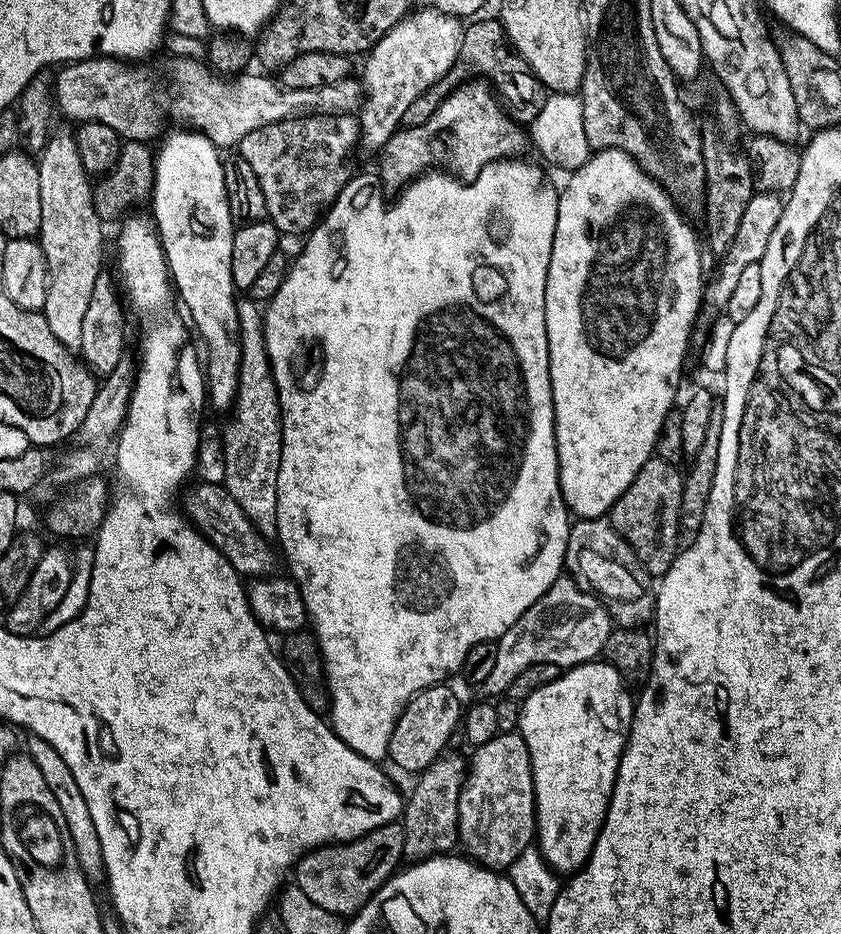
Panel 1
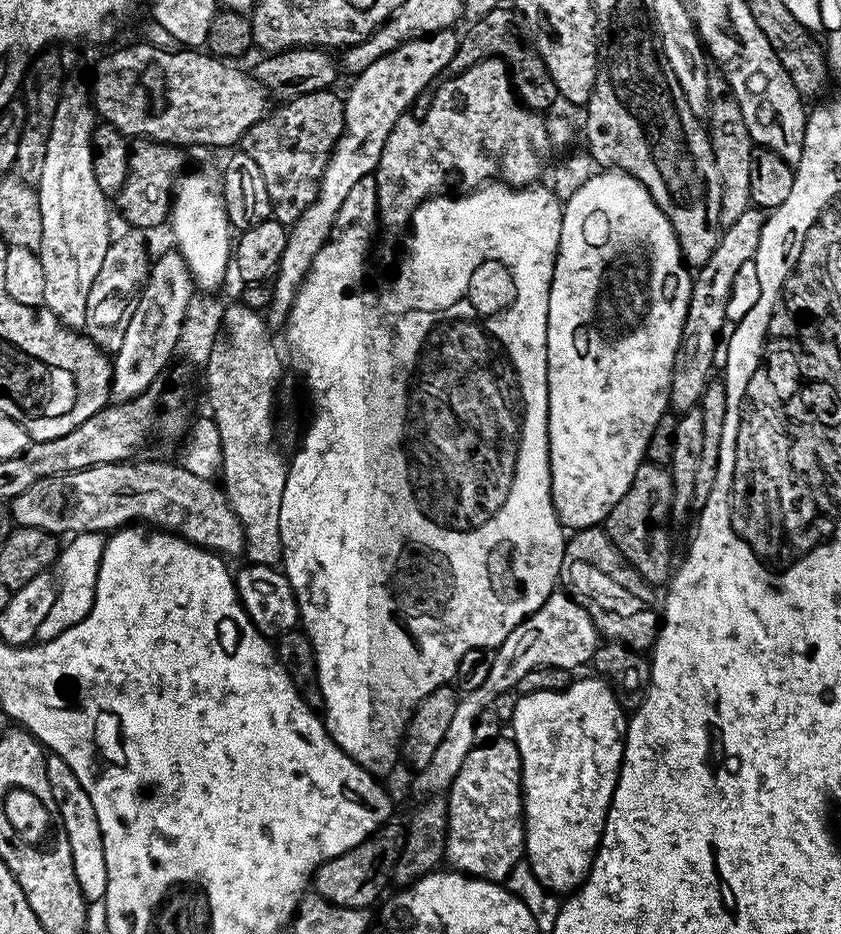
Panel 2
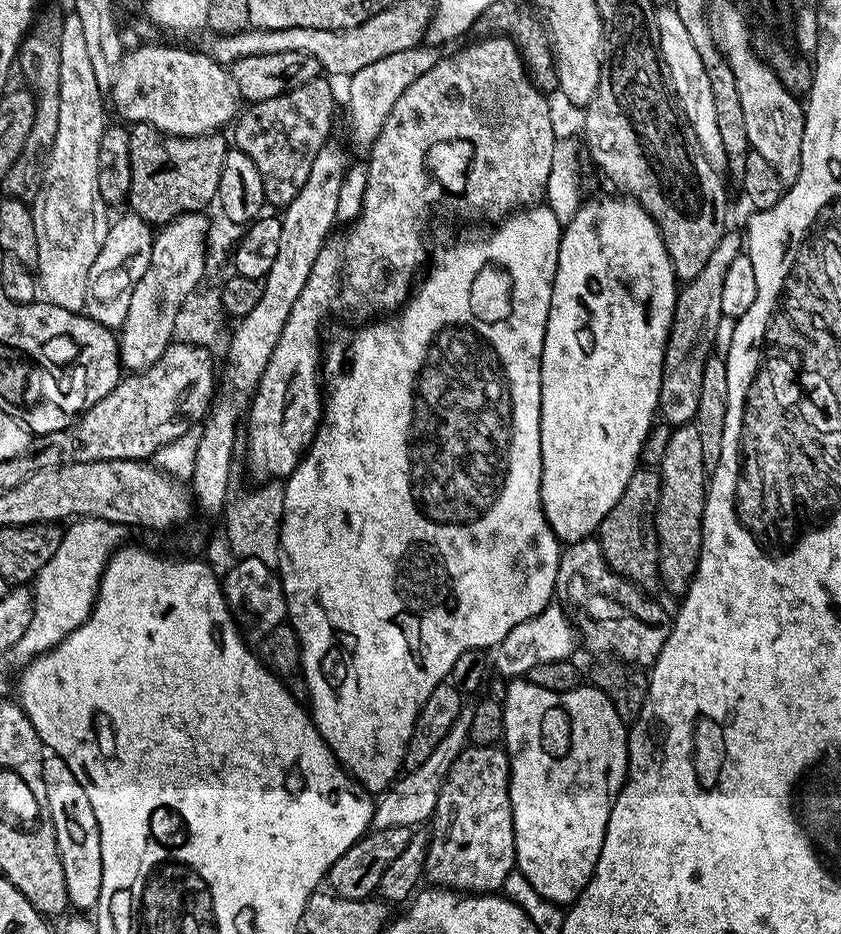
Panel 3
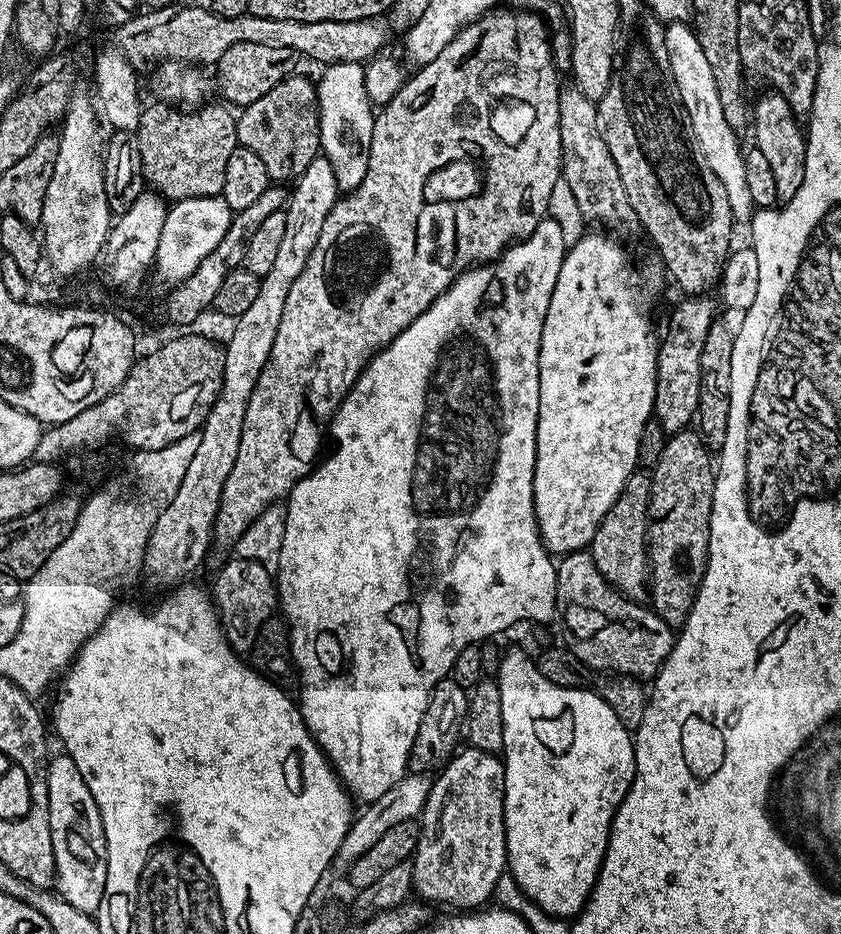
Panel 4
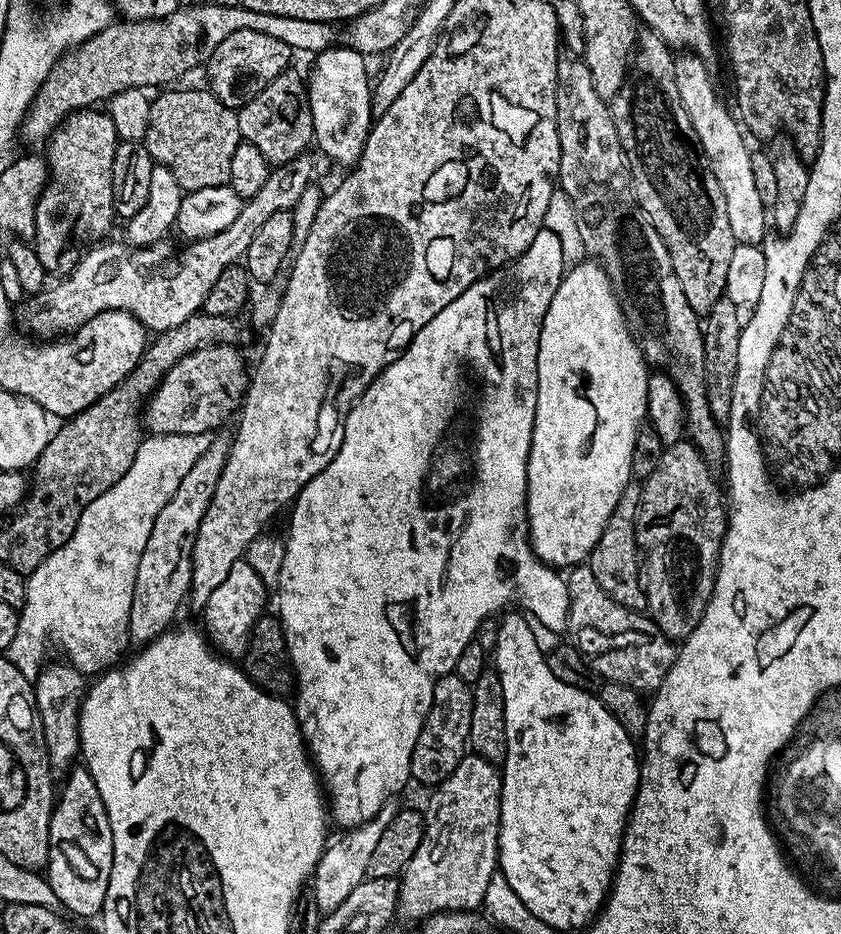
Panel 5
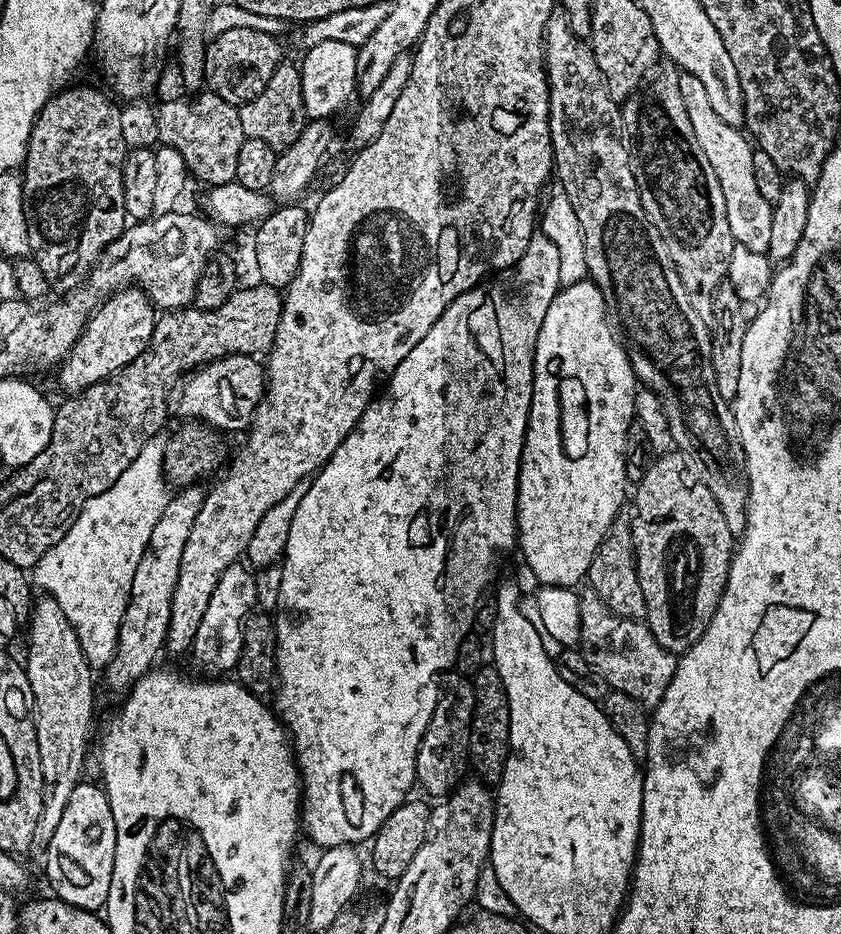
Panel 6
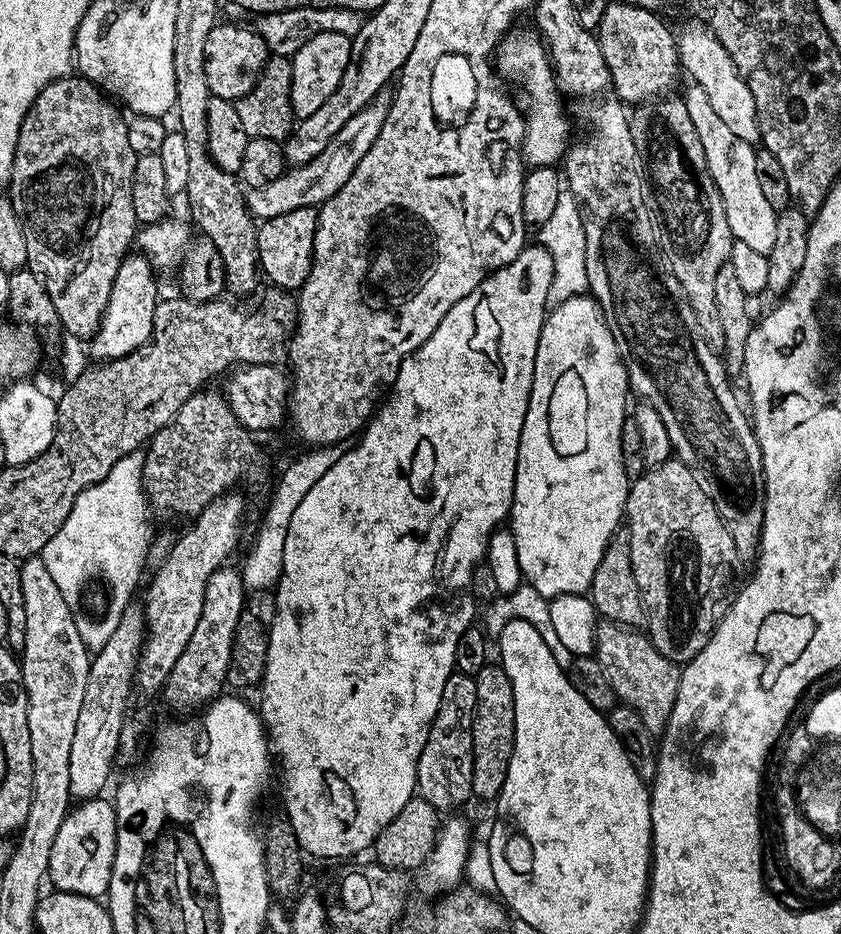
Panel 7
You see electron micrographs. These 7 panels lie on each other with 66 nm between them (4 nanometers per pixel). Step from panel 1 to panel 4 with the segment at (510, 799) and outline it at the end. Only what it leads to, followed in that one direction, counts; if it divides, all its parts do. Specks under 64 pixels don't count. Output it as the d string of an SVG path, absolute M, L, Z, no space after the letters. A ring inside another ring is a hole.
M471 746L461 747L432 780L432 789L418 823L420 840L410 860L415 895L421 901L436 906L453 904L456 910L476 910L487 905L493 899L498 878L505 875L508 862L504 829L503 759L494 752L483 752Z

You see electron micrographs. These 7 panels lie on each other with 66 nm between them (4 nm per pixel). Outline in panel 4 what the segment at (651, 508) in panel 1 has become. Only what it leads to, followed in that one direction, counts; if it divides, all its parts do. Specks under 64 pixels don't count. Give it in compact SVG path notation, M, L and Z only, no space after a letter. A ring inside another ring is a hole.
M637 470L630 478L626 478L626 486L622 486L622 494L606 510L606 518L598 526L590 545L590 551L594 558L594 566L598 566L598 574L606 578L610 587L621 592L627 600L644 602L650 596L650 565L648 562L648 506L650 504L650 490L652 489L652 477L647 471Z

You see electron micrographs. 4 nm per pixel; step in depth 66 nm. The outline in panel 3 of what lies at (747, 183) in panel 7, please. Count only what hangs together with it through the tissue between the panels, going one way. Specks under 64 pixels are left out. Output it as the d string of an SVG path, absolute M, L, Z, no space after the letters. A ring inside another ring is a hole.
M663 6L656 9L658 22L658 38L660 39L660 53L666 62L666 70L670 70L670 82L674 86L677 98L680 99L680 108L686 114L698 144L706 154L706 162L718 170L727 169L728 159L726 150L722 146L722 133L718 131L718 117L714 107L714 93L710 90L710 81L706 75L706 66L702 66L702 58L698 54L694 42L690 42L690 34L686 25L676 13L675 7Z

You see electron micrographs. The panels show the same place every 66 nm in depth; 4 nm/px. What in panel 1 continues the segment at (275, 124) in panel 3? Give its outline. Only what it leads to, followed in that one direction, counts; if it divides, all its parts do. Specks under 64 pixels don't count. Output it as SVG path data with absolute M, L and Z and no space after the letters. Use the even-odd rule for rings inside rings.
M355 115L300 116L296 120L283 120L270 126L261 126L259 130L250 130L250 134L239 142L238 156L250 162L258 178L258 186L262 186L262 198L266 198L267 219L272 221L276 231L285 237L303 237L320 223L324 213L335 202L336 195L348 183L348 155L352 147L355 149L359 143L360 121Z

